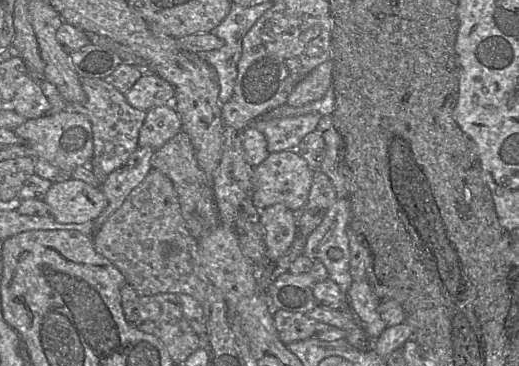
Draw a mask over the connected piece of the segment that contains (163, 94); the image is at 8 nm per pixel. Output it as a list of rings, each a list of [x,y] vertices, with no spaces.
[[[144,72],[134,86],[124,94],[128,103],[139,110],[172,104],[174,87],[165,79],[151,72]]]

